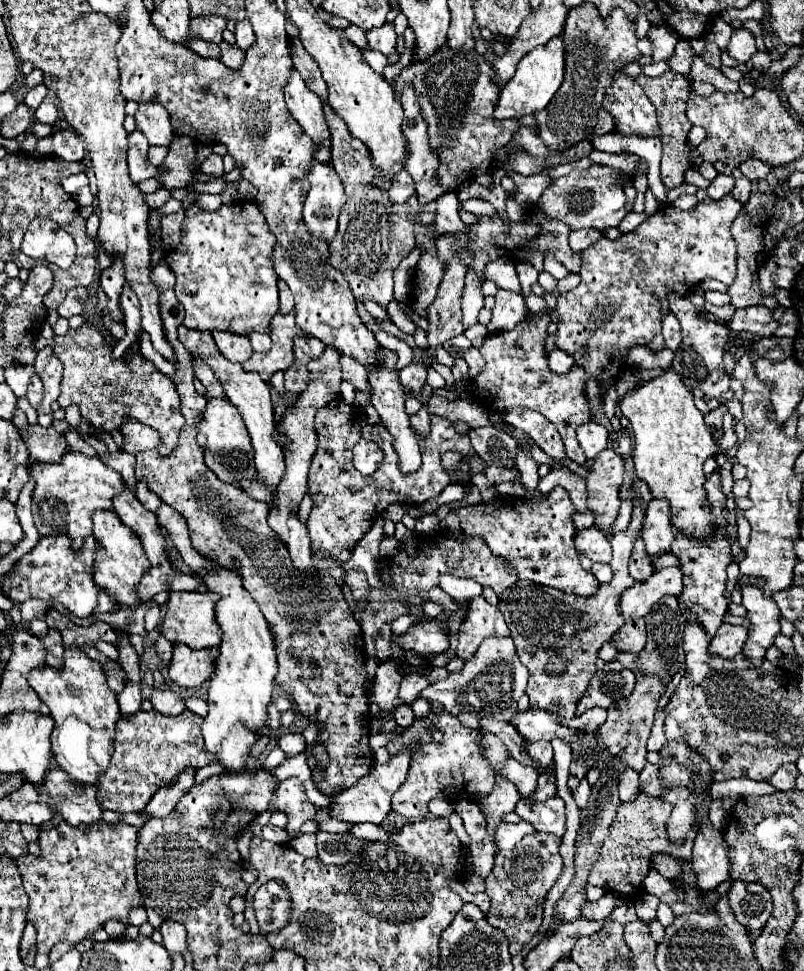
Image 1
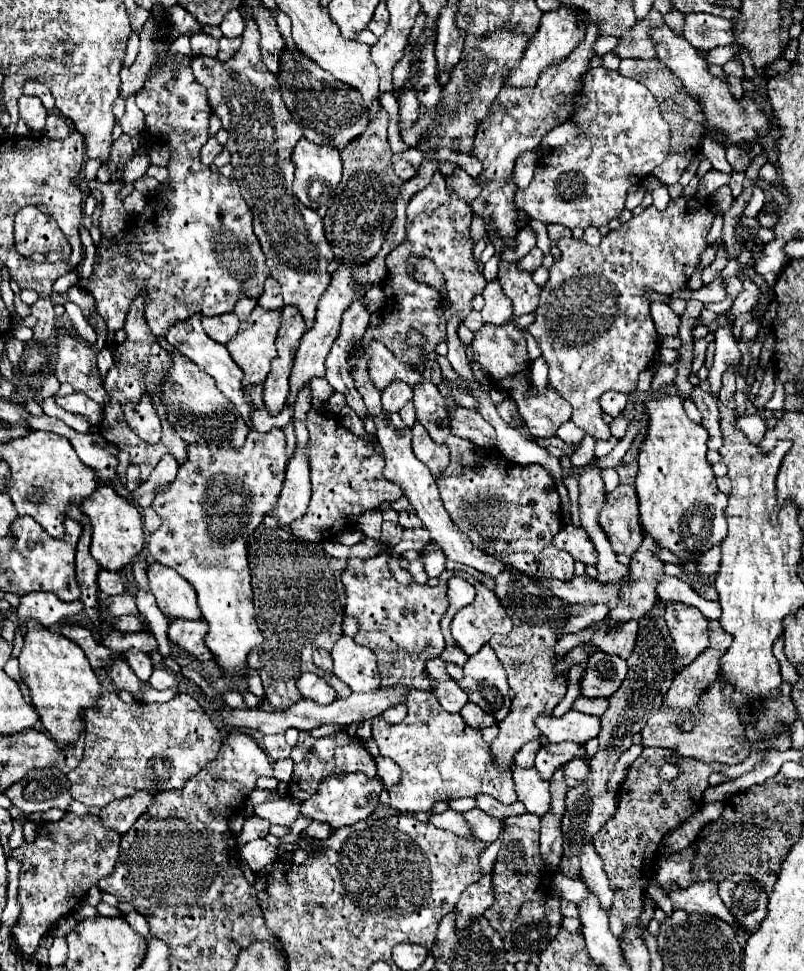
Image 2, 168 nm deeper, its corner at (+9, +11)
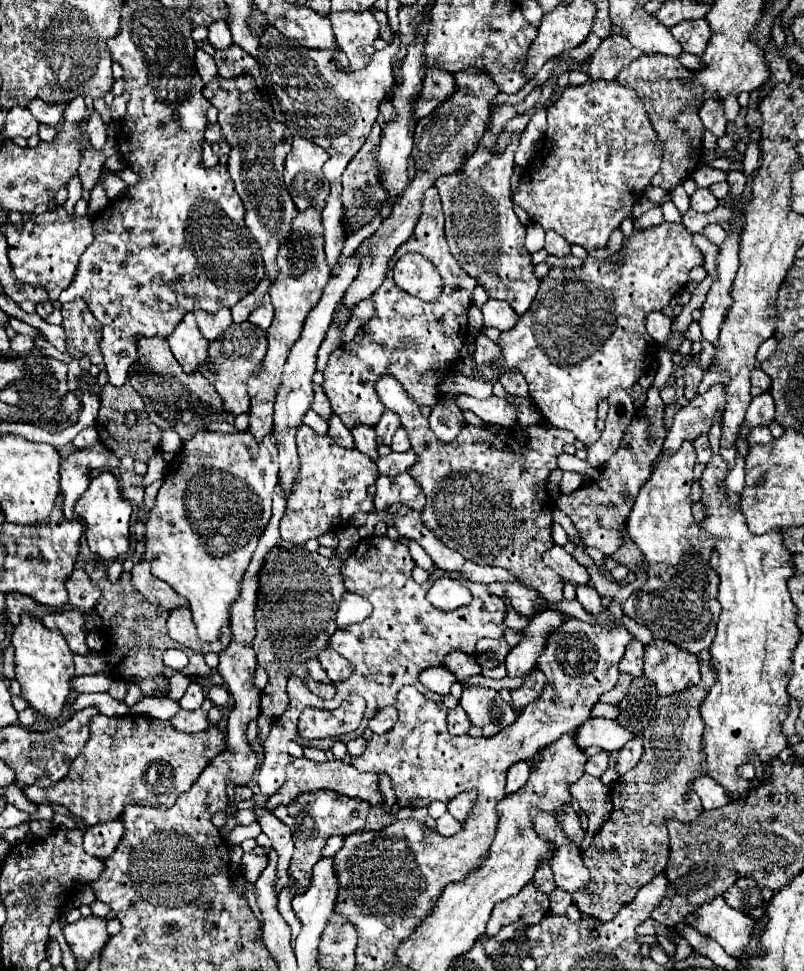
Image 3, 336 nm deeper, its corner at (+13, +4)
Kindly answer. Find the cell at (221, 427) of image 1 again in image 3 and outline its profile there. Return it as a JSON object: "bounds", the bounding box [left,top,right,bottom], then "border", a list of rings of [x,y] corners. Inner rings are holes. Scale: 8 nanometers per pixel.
{"bounds":[129,337,229,443],"border":[[[147,337],[137,343],[137,361],[129,369],[129,379],[135,391],[143,397],[149,419],[161,429],[177,431],[183,443],[191,441],[195,433],[205,431],[205,425],[211,421],[229,421],[229,413],[213,385],[199,373],[185,373],[163,337]]]}

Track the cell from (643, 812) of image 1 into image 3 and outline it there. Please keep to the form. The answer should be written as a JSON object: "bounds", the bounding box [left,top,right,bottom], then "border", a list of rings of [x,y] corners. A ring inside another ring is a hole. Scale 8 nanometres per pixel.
{"bounds":[577,651,717,921],"border":[[[711,651],[699,653],[701,683],[685,691],[659,697],[655,715],[651,717],[645,737],[645,753],[639,763],[615,781],[611,787],[613,811],[603,827],[595,833],[593,843],[583,853],[585,867],[591,873],[587,893],[577,897],[585,913],[599,921],[611,921],[623,905],[633,901],[637,891],[647,885],[657,873],[665,871],[669,857],[669,835],[665,819],[677,819],[683,823],[695,821],[701,815],[701,799],[693,791],[693,781],[701,777],[705,767],[703,751],[703,717],[701,701],[707,689],[715,683],[717,671],[713,671]]]}

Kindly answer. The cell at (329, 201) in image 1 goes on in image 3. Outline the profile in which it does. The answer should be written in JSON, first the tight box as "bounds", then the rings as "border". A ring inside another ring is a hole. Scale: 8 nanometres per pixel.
{"bounds":[285,137,329,211],"border":[[[295,137],[293,149],[285,159],[285,185],[299,211],[323,211],[329,197],[329,181],[325,181],[323,165],[329,153],[309,139]]]}

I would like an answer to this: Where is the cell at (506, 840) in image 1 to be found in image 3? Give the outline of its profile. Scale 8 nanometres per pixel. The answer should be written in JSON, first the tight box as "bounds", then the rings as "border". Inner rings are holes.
{"bounds":[435,813,461,835],"border":[[[445,813],[437,819],[437,827],[435,827],[441,835],[455,835],[457,831],[461,831],[461,823],[455,821],[455,817],[451,813]]]}

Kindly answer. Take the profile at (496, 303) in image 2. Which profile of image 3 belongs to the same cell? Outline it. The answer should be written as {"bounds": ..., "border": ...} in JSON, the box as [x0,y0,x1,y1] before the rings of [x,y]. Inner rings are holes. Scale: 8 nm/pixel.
{"bounds":[483,299,519,331],"border":[[[489,299],[483,307],[483,327],[495,327],[499,331],[509,331],[519,321],[519,315],[513,311],[513,307],[507,301]]]}

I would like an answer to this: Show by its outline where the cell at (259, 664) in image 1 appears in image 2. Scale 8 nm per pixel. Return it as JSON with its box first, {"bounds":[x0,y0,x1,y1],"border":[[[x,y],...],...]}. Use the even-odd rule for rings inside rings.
{"bounds":[147,428,285,678],"border":[[[273,428],[271,432],[255,432],[247,434],[245,444],[235,450],[229,442],[221,446],[187,446],[187,460],[179,466],[179,474],[169,490],[159,492],[153,510],[161,518],[161,528],[147,538],[147,548],[153,560],[161,562],[163,566],[173,568],[181,574],[197,592],[197,604],[203,618],[209,622],[209,632],[205,636],[207,648],[215,654],[217,666],[223,674],[233,674],[243,678],[247,674],[247,654],[263,644],[263,634],[255,622],[253,610],[253,590],[251,590],[251,572],[249,572],[249,556],[247,546],[249,538],[257,530],[259,522],[263,522],[265,514],[271,514],[281,484],[285,478],[285,434],[281,428]]]}

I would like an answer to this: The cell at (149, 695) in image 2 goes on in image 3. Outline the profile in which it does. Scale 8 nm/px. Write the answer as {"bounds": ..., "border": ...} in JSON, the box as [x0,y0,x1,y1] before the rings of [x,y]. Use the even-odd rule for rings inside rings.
{"bounds":[125,683,143,707],"border":[[[127,683],[127,697],[125,697],[125,703],[129,707],[133,707],[135,703],[139,703],[143,699],[143,693],[141,693],[141,687],[133,685],[133,683]]]}

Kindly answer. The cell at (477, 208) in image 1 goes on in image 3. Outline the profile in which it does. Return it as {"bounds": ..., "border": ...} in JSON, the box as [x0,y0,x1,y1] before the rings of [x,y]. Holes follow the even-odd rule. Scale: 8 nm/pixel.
{"bounds":[513,81,663,249],"border":[[[587,81],[583,85],[565,87],[561,97],[547,109],[547,133],[543,147],[527,165],[529,173],[525,189],[517,189],[513,201],[527,211],[527,215],[539,223],[545,231],[557,231],[569,243],[585,249],[605,247],[609,233],[631,215],[631,207],[651,183],[651,177],[661,167],[663,143],[653,129],[641,97],[617,81]]]}

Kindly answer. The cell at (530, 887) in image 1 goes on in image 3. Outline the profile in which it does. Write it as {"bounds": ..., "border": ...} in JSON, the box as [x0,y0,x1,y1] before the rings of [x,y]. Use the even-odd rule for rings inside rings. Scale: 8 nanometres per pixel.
{"bounds":[485,881,549,937],"border":[[[529,881],[515,897],[509,897],[495,905],[485,933],[493,937],[499,933],[503,925],[513,923],[517,919],[523,919],[527,925],[533,925],[541,921],[541,917],[545,917],[547,913],[549,913],[549,895],[539,891],[535,883]]]}

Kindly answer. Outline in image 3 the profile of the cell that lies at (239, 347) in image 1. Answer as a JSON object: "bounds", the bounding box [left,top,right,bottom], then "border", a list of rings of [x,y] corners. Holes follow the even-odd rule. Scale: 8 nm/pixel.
{"bounds":[195,309,233,341],"border":[[[221,309],[217,313],[201,313],[201,311],[197,311],[195,319],[197,319],[197,325],[199,325],[203,337],[209,339],[209,341],[215,341],[233,323],[229,309]]]}

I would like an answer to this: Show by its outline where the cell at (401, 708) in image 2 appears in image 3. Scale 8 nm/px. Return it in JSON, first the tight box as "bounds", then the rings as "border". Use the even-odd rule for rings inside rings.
{"bounds":[367,707,399,733],"border":[[[385,707],[385,709],[381,709],[381,713],[377,713],[377,715],[369,721],[367,727],[369,727],[373,733],[387,733],[387,731],[391,731],[391,729],[395,727],[397,717],[399,717],[399,713],[397,713],[395,707]]]}

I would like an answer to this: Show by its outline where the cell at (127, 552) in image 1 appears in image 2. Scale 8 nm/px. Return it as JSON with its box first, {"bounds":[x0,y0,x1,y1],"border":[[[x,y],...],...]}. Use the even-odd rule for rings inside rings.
{"bounds":[81,484,145,570],"border":[[[99,484],[97,490],[85,502],[81,502],[81,512],[91,518],[93,526],[93,540],[91,540],[91,556],[101,564],[105,570],[121,570],[125,568],[141,550],[145,544],[143,534],[143,522],[141,514],[135,504],[131,504],[125,496],[121,496],[113,486]]]}

